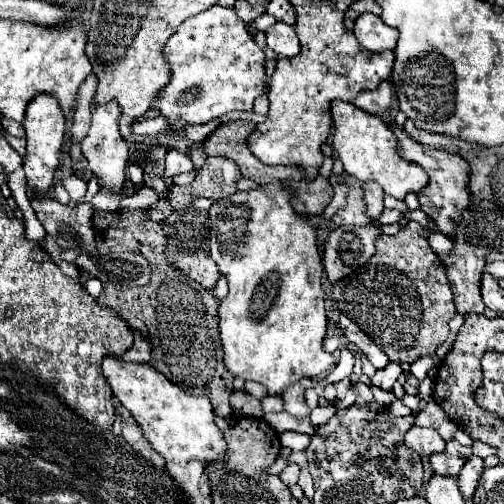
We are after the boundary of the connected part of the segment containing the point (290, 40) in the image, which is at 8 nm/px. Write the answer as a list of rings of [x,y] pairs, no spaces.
[[[277,22],[273,24],[271,28],[267,28],[267,46],[277,52],[277,56],[285,56],[285,58],[293,58],[299,54],[301,50],[301,44],[299,44],[299,38],[295,34],[295,28],[293,26],[287,26],[283,22]]]

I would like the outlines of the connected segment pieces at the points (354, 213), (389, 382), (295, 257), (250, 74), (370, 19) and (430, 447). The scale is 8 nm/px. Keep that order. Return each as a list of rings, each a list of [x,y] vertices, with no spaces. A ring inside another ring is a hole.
[[[341,174],[349,186],[349,196],[347,196],[347,206],[343,210],[339,210],[333,216],[333,224],[335,226],[363,226],[363,224],[375,224],[375,220],[369,220],[369,216],[365,214],[365,204],[363,204],[363,188],[361,184],[347,176]]]
[[[389,362],[387,368],[375,372],[375,376],[371,378],[371,384],[377,386],[377,388],[381,388],[381,390],[389,390],[389,392],[391,392],[391,390],[393,390],[393,384],[395,384],[395,380],[399,378],[401,372],[403,372],[403,370],[401,370],[399,364]]]
[[[265,184],[259,186],[257,190],[249,190],[249,192],[235,192],[229,198],[223,198],[219,202],[215,202],[209,210],[209,220],[211,220],[211,238],[209,238],[209,246],[211,246],[211,258],[215,260],[219,272],[227,278],[229,284],[229,294],[221,300],[219,304],[219,334],[221,334],[221,344],[223,344],[223,362],[225,368],[235,376],[235,378],[243,378],[259,382],[267,388],[267,394],[271,396],[281,396],[291,384],[299,382],[301,378],[315,378],[321,372],[329,370],[335,364],[335,356],[331,356],[329,352],[323,350],[323,338],[325,338],[325,328],[327,328],[327,316],[325,316],[325,306],[323,306],[323,288],[321,288],[321,278],[323,278],[323,264],[321,264],[321,254],[317,250],[317,240],[315,240],[315,228],[307,224],[307,220],[303,216],[297,216],[295,210],[291,208],[291,190],[287,190],[283,184]]]
[[[211,6],[187,18],[163,48],[171,80],[157,92],[153,108],[169,120],[171,132],[191,124],[205,124],[231,110],[253,110],[253,102],[267,88],[265,54],[253,42],[243,20],[231,8]]]
[[[361,14],[355,22],[353,28],[355,38],[359,40],[359,44],[363,48],[367,48],[369,52],[383,52],[383,50],[393,50],[397,44],[397,36],[399,32],[387,24],[383,24],[383,20],[375,14]]]
[[[411,426],[411,430],[405,434],[405,444],[409,450],[417,452],[421,458],[429,458],[431,454],[445,452],[445,440],[439,436],[435,428]]]

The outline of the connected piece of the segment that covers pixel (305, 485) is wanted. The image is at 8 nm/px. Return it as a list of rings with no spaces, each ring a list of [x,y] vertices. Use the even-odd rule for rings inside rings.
[[[303,470],[303,472],[301,472],[301,478],[299,478],[299,486],[301,486],[303,494],[307,496],[307,500],[313,500],[313,478],[311,478],[309,470]]]

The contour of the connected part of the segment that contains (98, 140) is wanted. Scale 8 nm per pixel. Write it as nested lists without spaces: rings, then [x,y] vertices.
[[[113,102],[105,104],[105,106],[93,104],[91,106],[91,116],[93,116],[93,120],[91,120],[89,134],[81,142],[83,156],[89,160],[89,166],[91,166],[93,174],[99,178],[99,186],[119,194],[125,186],[125,180],[127,180],[125,166],[127,166],[127,160],[129,160],[129,146],[119,136],[119,124],[117,124],[119,122],[119,106],[113,104]]]

